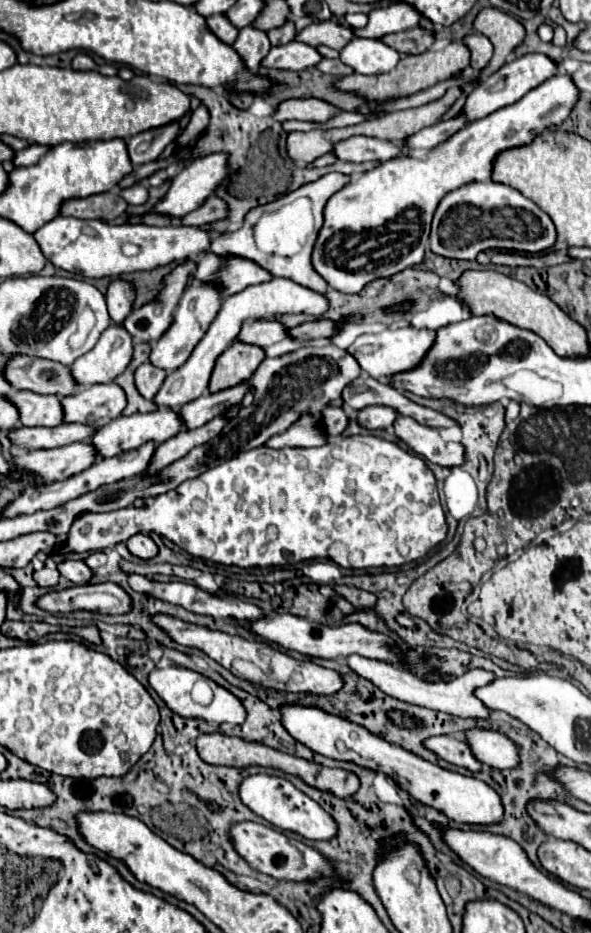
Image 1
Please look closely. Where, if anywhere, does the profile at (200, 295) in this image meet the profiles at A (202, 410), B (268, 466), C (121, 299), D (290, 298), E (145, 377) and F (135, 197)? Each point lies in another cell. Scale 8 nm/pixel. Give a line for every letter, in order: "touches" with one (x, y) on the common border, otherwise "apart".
A: apart
B: apart
C: apart
D: touches (198, 342)
E: touches (157, 367)
F: apart

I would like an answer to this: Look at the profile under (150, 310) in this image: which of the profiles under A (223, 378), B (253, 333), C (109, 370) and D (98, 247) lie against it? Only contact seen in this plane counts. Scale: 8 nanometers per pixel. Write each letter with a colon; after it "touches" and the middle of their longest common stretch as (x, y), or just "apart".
A: apart
B: apart
C: touches (128, 331)
D: touches (185, 260)

